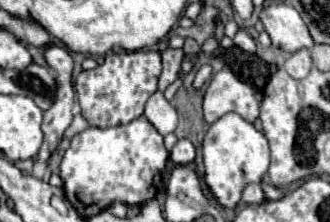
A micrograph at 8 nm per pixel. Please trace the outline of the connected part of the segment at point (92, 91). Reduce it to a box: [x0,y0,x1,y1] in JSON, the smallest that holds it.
[76,50,162,128]

